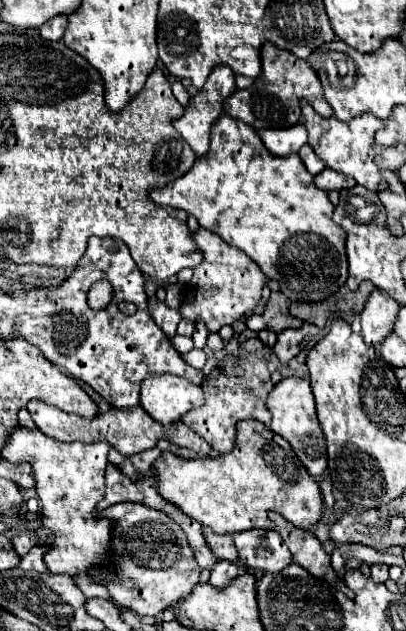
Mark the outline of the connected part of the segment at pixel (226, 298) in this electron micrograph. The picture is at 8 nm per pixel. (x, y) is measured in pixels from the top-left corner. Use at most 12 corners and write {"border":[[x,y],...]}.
{"border":[[198,227],[182,317],[208,331],[250,317],[266,275]]}

